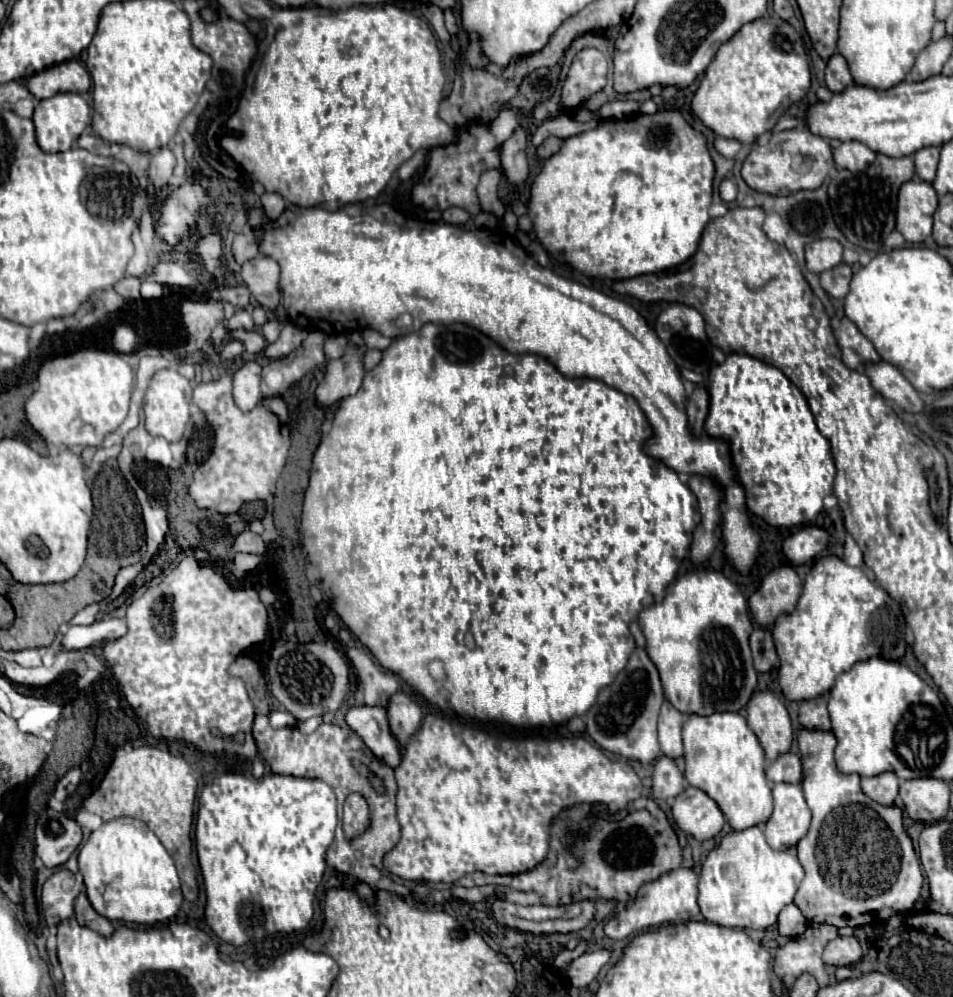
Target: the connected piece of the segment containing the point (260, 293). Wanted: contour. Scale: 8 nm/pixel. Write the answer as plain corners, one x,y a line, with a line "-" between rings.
257,256
243,264
243,282
257,304
261,304
265,310
275,310
281,302
279,292
279,264
269,256

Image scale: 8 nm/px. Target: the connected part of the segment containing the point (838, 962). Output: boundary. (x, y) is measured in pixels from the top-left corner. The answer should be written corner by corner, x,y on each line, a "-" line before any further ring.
837,936
835,940
831,940
825,946
825,952
823,952
823,962
827,966
835,966
835,968
853,966
861,958
863,958
863,950
861,950
859,942
853,936
849,936
849,938

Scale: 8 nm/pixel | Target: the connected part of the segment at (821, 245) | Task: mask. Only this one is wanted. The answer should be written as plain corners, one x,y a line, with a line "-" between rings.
815,240
805,248
807,268
811,272
823,272
837,266
843,260
843,246
837,240

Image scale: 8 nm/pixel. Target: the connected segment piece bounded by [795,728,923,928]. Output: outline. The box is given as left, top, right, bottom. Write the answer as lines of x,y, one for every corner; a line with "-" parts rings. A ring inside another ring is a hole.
801,728
799,748
803,758
803,792
813,812
813,822
809,834
803,838
801,844
797,844
797,854
801,866
805,868
805,878
795,894
795,904
801,908
807,920
827,922
837,928
841,926
855,928
875,920
885,922
893,914
909,912
921,896
923,872
917,854
913,850
911,838
903,830
901,808
875,804
861,792
857,774
841,774
835,768
835,760
833,760
835,736
831,732
-
833,808
843,808
843,844
839,842
837,856
831,854
831,886
827,886
823,876
819,874
815,848
817,848
819,828
825,816
-
899,848
903,850
903,862
-
857,898
865,898
865,900
857,900

